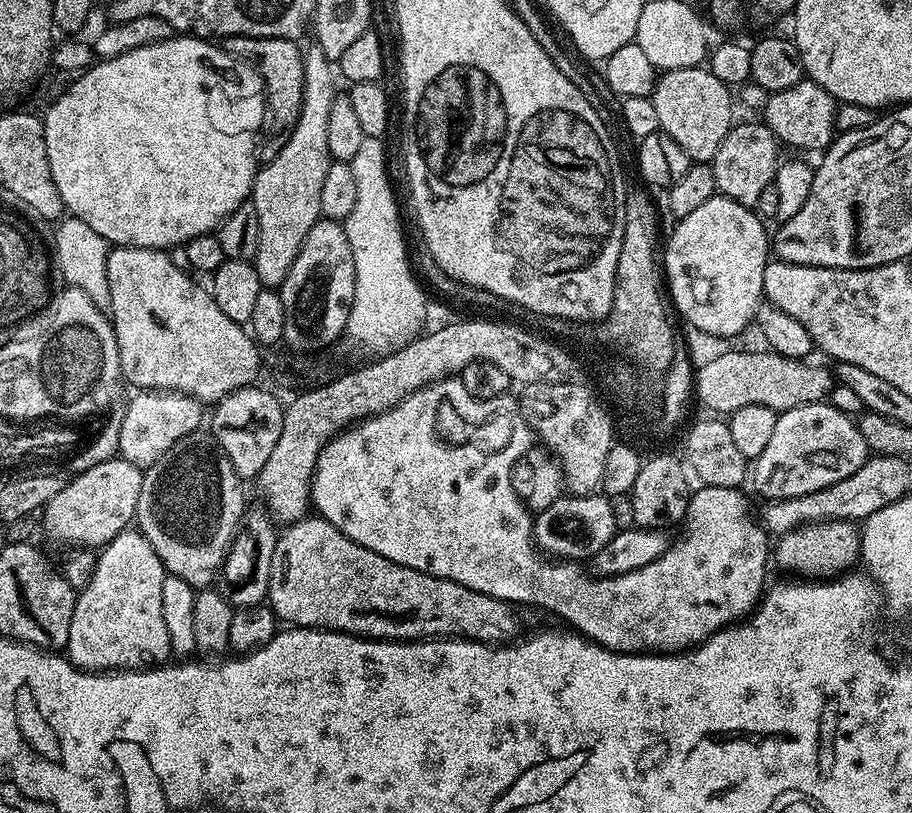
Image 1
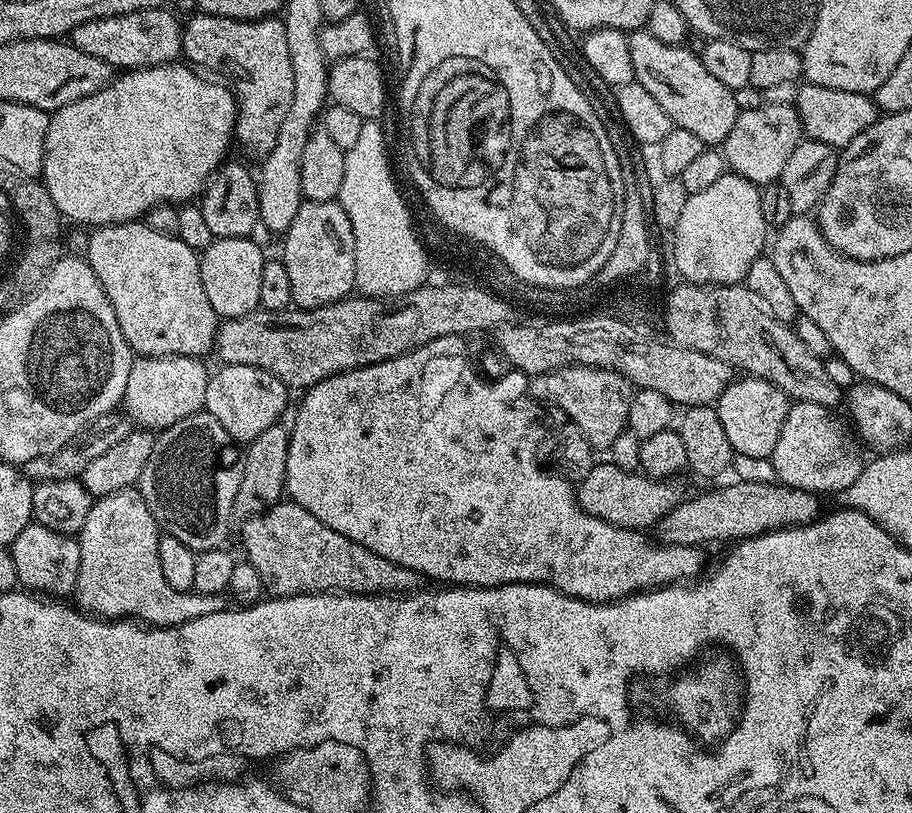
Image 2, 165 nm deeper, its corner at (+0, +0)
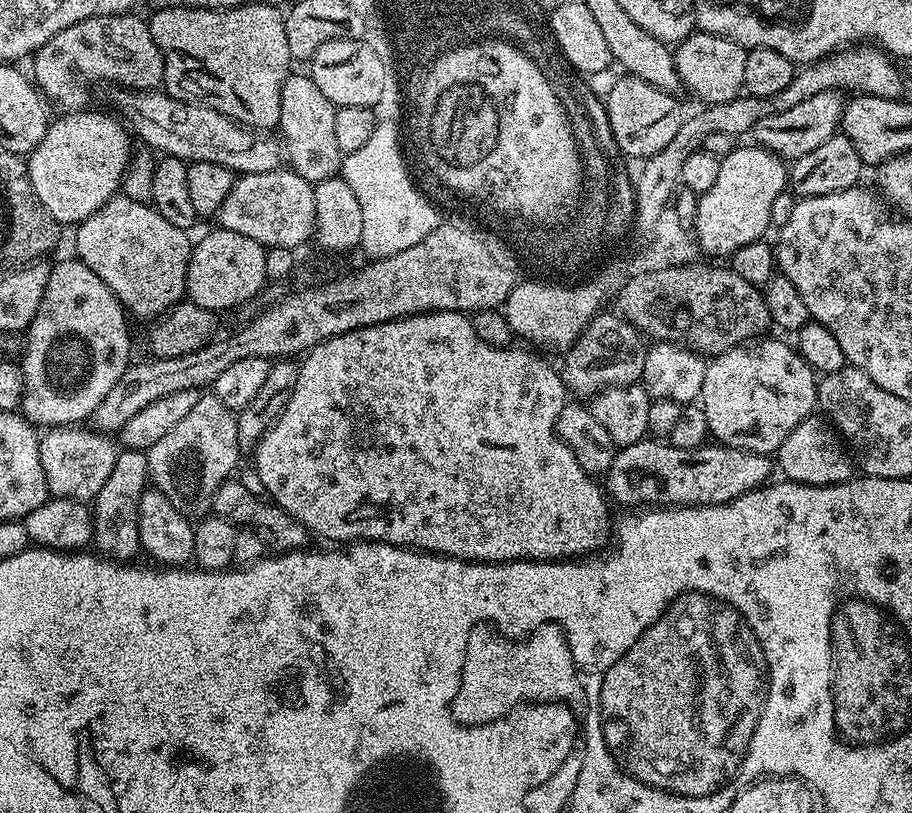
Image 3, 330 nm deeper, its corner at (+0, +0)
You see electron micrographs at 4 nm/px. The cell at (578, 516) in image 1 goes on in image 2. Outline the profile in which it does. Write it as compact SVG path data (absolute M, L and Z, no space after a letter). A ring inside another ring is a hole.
M598 462L578 481L576 502L580 509L599 520L637 530L652 530L666 514L686 499L686 493L668 478L653 478L640 472L627 472L611 462Z

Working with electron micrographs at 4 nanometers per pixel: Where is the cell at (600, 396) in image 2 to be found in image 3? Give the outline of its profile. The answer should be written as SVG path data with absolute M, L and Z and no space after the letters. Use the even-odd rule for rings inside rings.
M601 314L592 321L591 325L585 328L576 343L567 351L564 360L564 368L559 369L559 374L564 379L564 387L569 393L572 392L576 398L591 398L608 392L612 388L624 388L627 384L637 383L644 375L646 366L646 354L649 345L645 337L628 320L619 314Z

